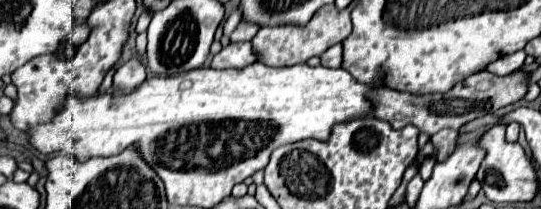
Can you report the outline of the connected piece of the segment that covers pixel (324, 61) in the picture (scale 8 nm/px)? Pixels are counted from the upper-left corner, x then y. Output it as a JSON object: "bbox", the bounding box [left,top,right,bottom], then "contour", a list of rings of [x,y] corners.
{"bbox":[321,43,343,67],"contour":[[[341,43],[333,45],[329,51],[325,51],[321,55],[321,65],[325,65],[325,67],[341,67],[341,61],[343,61],[343,45]]]}

